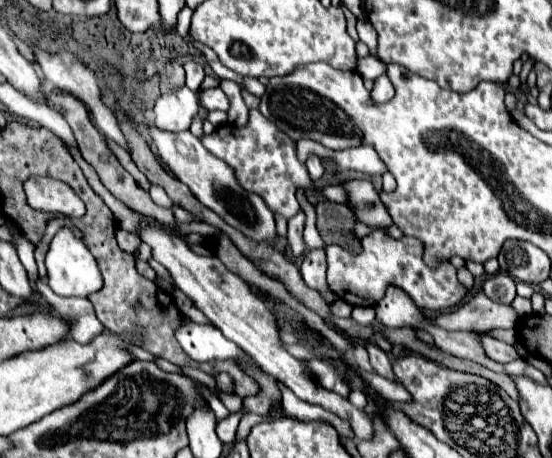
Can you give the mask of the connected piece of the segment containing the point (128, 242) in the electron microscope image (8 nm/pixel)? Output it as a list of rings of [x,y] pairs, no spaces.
[[[117,230],[117,244],[123,252],[129,252],[129,254],[135,254],[137,246],[139,246],[139,236],[131,234],[131,232],[125,232],[125,230]]]

